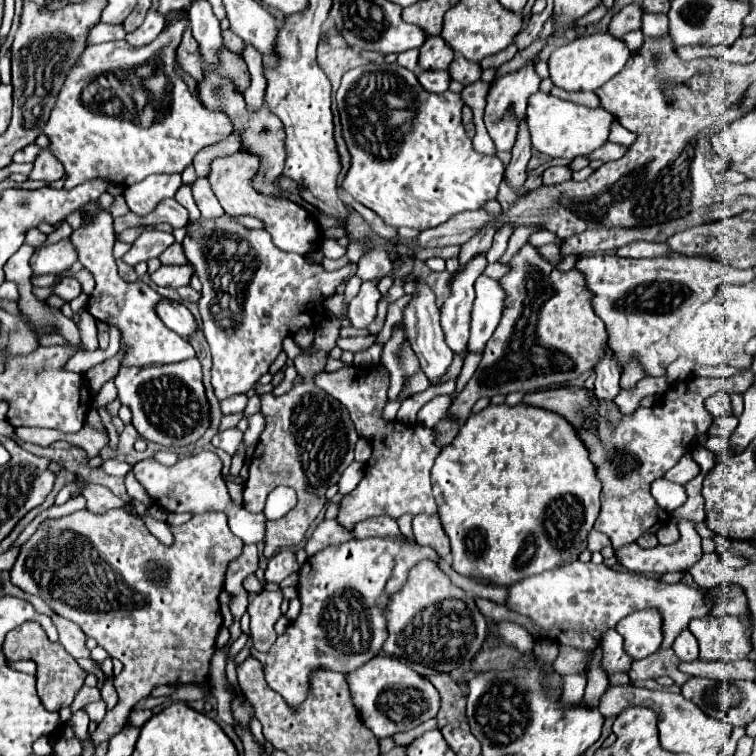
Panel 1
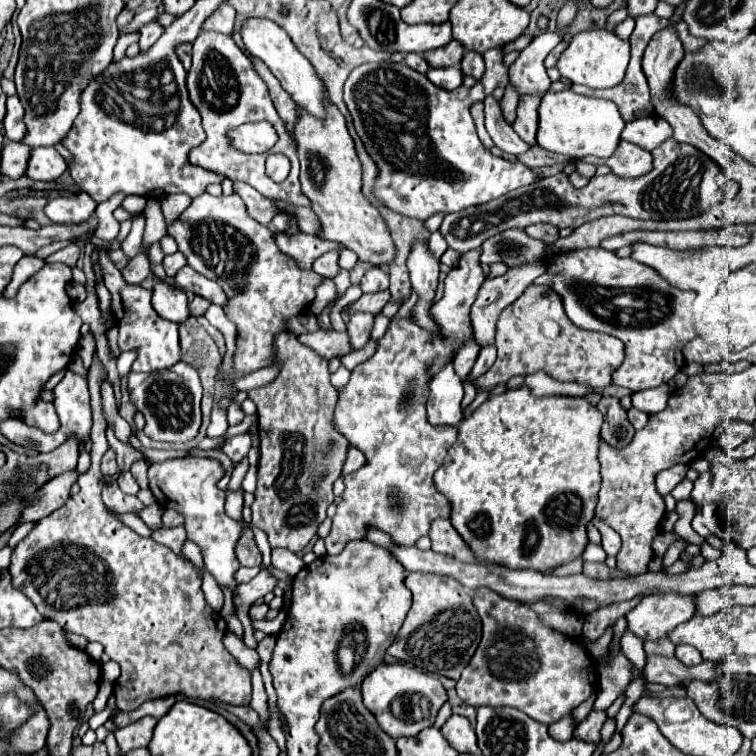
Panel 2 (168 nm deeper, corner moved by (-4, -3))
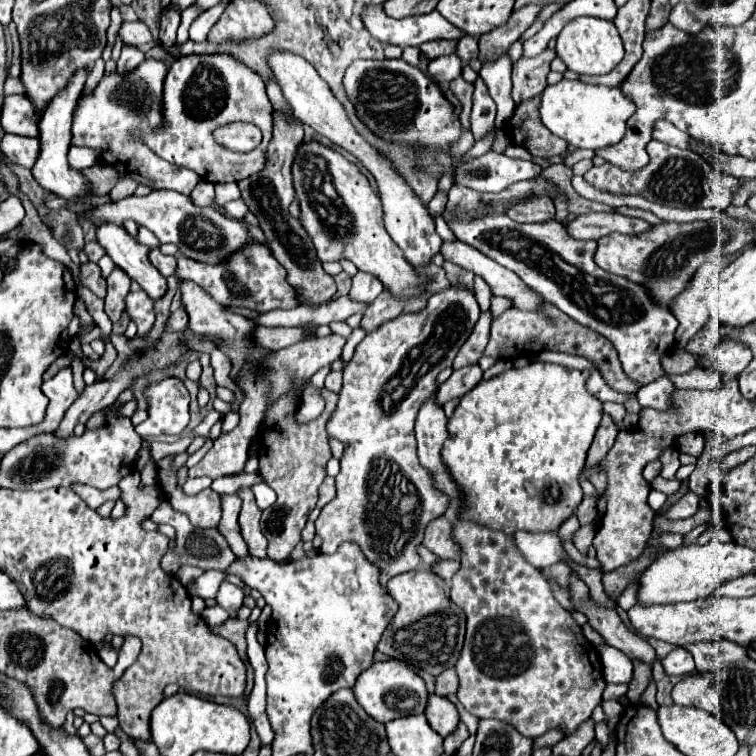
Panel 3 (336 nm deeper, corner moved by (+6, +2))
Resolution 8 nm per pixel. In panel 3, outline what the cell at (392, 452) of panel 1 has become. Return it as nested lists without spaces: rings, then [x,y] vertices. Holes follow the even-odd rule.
[[[448,286],[432,294],[420,312],[400,314],[366,334],[344,368],[344,384],[326,432],[346,448],[336,476],[336,498],[322,508],[314,524],[322,538],[320,552],[332,554],[346,540],[360,544],[364,556],[380,568],[382,586],[392,576],[420,566],[416,546],[424,528],[450,506],[450,498],[436,490],[432,474],[420,466],[414,420],[424,398],[438,388],[436,376],[452,366],[478,316],[474,294],[464,286]]]

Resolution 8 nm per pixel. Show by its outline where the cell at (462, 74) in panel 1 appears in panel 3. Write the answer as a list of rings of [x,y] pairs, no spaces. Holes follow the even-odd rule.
[[[462,36],[458,40],[458,48],[456,48],[456,54],[458,58],[468,64],[470,60],[478,58],[478,40],[476,38],[468,38],[468,36]]]

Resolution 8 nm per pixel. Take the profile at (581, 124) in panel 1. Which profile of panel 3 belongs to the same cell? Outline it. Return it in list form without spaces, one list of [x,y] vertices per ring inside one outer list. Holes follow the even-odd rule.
[[[560,80],[558,84],[546,86],[540,98],[540,122],[574,148],[596,150],[618,144],[624,136],[626,120],[634,112],[634,104],[624,98],[620,88],[592,86],[578,80]]]

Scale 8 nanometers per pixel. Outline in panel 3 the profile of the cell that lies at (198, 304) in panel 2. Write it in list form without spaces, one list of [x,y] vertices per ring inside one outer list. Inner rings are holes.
[[[180,306],[176,312],[170,314],[168,330],[170,330],[170,332],[184,332],[186,328],[188,328],[188,314],[186,314],[184,306]]]

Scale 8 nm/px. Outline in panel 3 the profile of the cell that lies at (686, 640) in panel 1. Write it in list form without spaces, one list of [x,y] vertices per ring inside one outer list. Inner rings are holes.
[[[674,648],[674,650],[662,660],[662,664],[664,664],[664,670],[666,670],[668,674],[676,674],[676,676],[680,676],[680,674],[690,674],[690,672],[696,670],[696,668],[694,668],[694,658],[692,658],[692,654],[690,654],[688,650],[684,650],[684,648]]]

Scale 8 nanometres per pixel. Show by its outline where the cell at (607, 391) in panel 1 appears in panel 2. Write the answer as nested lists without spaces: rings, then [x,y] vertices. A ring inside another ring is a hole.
[[[602,397],[596,405],[604,415],[602,425],[602,439],[610,447],[626,447],[630,439],[634,437],[634,427],[626,417],[626,411],[620,407],[620,401],[616,397]]]

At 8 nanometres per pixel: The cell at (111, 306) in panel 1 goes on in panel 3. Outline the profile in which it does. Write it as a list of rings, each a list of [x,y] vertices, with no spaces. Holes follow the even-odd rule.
[[[144,290],[138,292],[128,292],[126,296],[126,310],[124,310],[132,322],[138,326],[138,336],[148,338],[152,326],[154,326],[154,304],[152,300],[144,294]]]

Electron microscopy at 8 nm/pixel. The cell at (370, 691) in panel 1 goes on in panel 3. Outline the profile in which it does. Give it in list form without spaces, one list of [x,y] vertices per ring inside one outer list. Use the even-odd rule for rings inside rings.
[[[386,660],[386,662],[374,662],[368,670],[364,670],[354,686],[354,696],[358,704],[378,722],[386,724],[396,718],[404,716],[414,716],[414,714],[424,714],[428,706],[428,690],[426,682],[410,670],[404,662],[400,660]]]

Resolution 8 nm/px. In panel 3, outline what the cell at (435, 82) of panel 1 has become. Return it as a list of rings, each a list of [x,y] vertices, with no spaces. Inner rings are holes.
[[[456,54],[442,56],[442,58],[436,58],[436,60],[430,60],[426,70],[428,70],[430,78],[438,80],[440,84],[448,84],[450,80],[460,76],[462,62],[460,62],[460,58],[456,58]]]

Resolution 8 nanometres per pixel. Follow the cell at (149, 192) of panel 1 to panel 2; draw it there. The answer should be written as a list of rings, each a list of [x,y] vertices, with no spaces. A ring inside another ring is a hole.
[[[144,217],[134,219],[132,229],[128,233],[128,237],[122,241],[122,251],[126,255],[126,259],[132,259],[134,255],[140,253],[140,245],[142,245],[142,233],[144,233]]]

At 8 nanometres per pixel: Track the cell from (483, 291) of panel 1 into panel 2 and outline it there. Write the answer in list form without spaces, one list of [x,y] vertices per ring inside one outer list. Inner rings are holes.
[[[488,345],[488,347],[480,349],[480,355],[478,355],[478,359],[476,359],[476,363],[474,363],[468,379],[476,381],[478,377],[482,377],[482,373],[486,373],[492,367],[494,359],[496,359],[496,347],[494,345]]]

